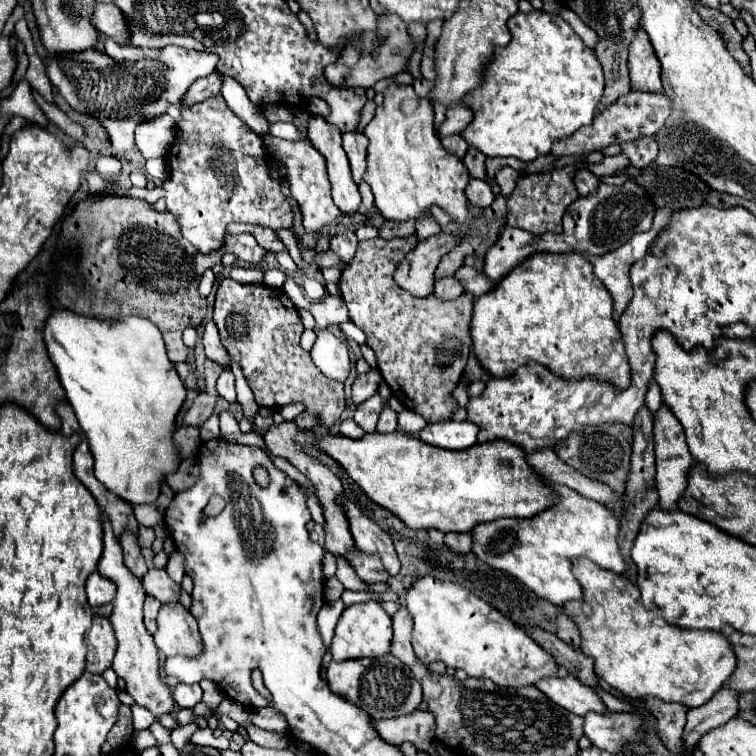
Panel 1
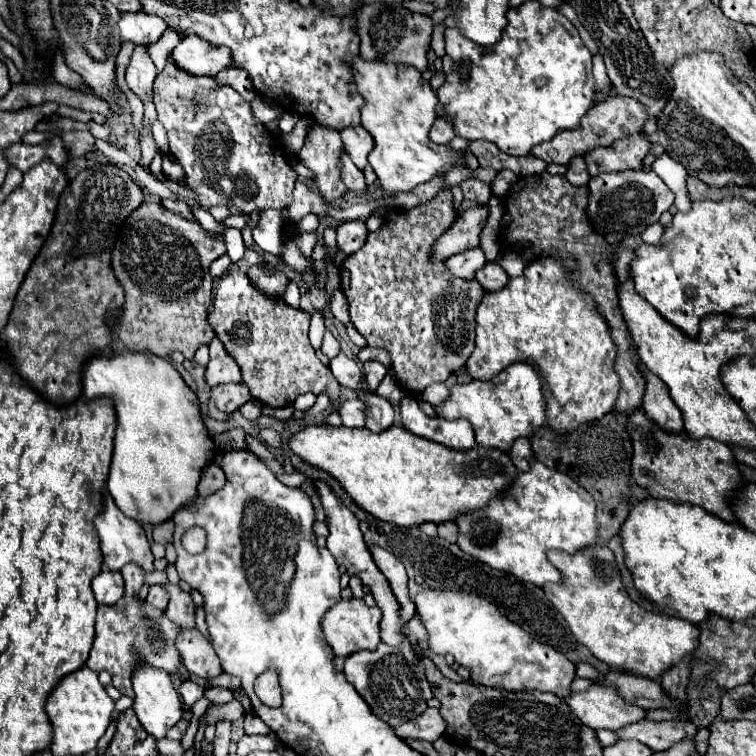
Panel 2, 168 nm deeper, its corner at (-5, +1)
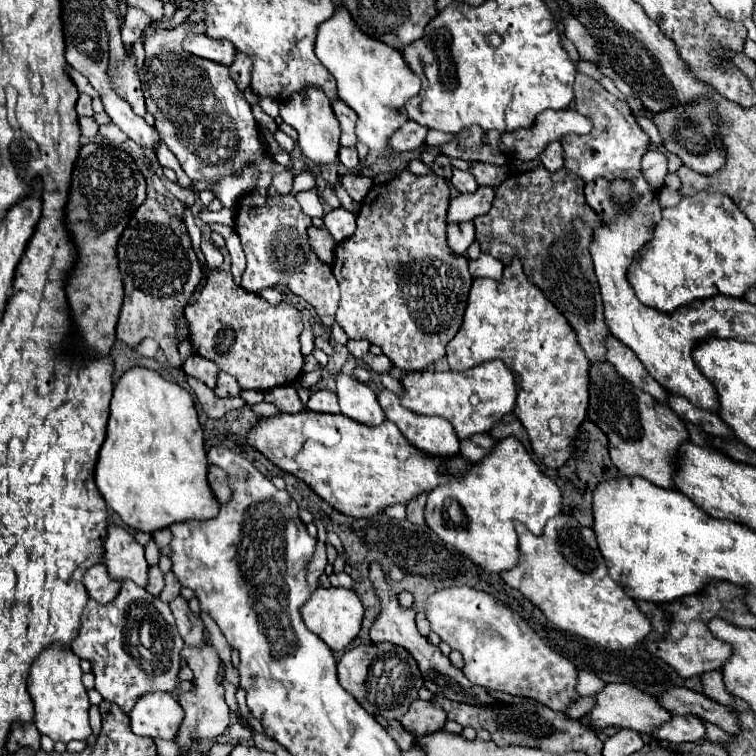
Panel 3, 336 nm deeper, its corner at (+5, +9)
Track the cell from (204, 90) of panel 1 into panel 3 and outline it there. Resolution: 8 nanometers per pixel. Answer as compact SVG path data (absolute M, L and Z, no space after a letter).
M236 53L234 63L228 69L230 69L230 77L238 85L238 89L246 91L250 87L250 73L252 73L252 61L250 61L250 57L246 57L244 53Z

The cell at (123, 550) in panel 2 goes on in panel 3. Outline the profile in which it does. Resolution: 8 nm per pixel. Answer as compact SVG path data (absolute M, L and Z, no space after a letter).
M108 523L104 539L104 563L114 579L132 579L136 585L146 587L148 563L144 559L144 547L116 523Z

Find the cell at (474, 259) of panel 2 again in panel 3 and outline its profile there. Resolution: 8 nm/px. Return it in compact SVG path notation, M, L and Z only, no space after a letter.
M452 223L448 225L448 247L456 255L466 255L468 247L474 241L474 225L472 223Z

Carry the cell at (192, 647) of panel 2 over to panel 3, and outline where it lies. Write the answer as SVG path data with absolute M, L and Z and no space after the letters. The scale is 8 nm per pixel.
M204 643L200 647L190 647L190 645L184 645L182 647L182 657L186 659L186 665L192 669L194 673L194 689L188 691L188 693L182 693L178 697L182 709L184 709L184 721L174 737L174 741L182 747L184 753L190 751L194 739L200 739L200 737L212 737L212 735L206 735L208 731L220 731L218 735L222 735L228 727L228 705L224 701L224 689L222 685L216 681L218 677L218 665L220 665L220 657L218 653L214 651L212 645Z

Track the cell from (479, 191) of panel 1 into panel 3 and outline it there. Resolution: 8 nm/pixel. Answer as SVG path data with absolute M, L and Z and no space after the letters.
M454 169L454 187L460 193L474 193L478 189L478 183L474 181L474 175L470 171L462 171L462 169Z

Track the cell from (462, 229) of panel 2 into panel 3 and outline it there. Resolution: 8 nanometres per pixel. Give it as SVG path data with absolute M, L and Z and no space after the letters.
M480 187L476 193L458 195L456 199L450 201L448 223L474 221L476 217L484 215L490 209L492 199L494 199L494 189L492 187Z

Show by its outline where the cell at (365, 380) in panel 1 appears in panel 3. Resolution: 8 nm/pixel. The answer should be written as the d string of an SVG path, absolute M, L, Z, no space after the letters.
M350 339L350 341L346 343L346 347L348 347L348 351L350 351L350 355L352 355L354 359L362 361L362 357L368 353L368 347L370 347L370 343L368 343L368 341L364 341L364 339L360 339L360 341L354 341L354 339Z

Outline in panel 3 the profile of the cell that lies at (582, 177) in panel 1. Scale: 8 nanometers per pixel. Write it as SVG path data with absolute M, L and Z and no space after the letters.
M558 141L550 143L544 153L540 155L542 159L542 165L548 169L548 171L558 171L564 167L564 153L562 153L562 145Z

